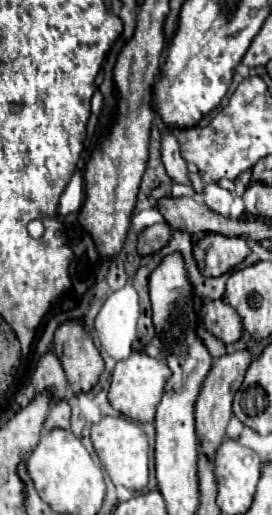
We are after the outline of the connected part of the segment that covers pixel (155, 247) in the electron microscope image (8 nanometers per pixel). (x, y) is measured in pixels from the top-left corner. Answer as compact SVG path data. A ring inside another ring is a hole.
M158 223L158 225L146 227L138 237L138 253L140 255L158 253L170 241L170 237L172 237L172 233L170 233L168 223Z

